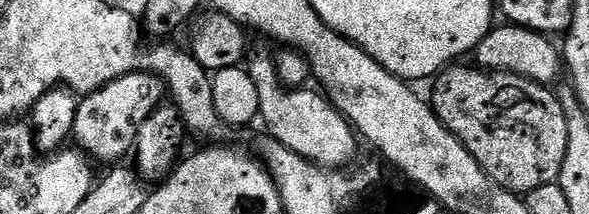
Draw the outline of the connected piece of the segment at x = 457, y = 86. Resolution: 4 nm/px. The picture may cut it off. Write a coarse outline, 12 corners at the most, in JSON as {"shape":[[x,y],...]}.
{"shape":[[449,66],[431,107],[500,188],[560,181],[552,87]]}

